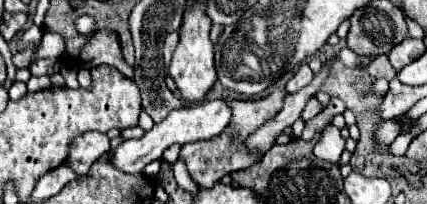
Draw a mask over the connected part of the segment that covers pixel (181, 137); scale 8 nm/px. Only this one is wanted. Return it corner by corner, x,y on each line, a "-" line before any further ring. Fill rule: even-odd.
214,99
214,101
204,101
200,105
192,105
192,107
182,107
182,109
174,109
168,113
168,117
160,123
156,123
142,139
128,139
122,145
118,145
116,149
110,151
110,165
126,171
126,173
140,173
144,169
144,165
148,165
154,159
160,159
164,149
172,143
192,143
192,141
202,141
202,139
212,139
216,135
220,135
228,123
232,121
232,109
230,103
224,99

